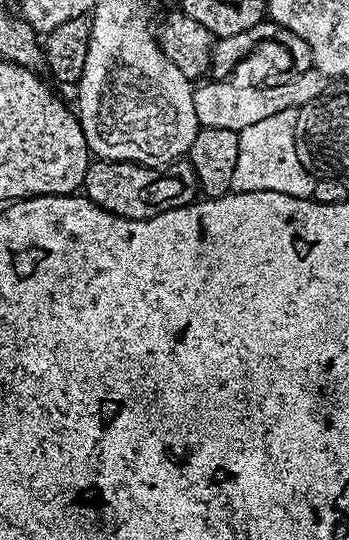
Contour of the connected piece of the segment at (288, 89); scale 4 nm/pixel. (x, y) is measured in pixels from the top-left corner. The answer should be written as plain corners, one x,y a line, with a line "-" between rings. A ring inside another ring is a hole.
311,68
284,84
268,86
238,86
230,82
201,83
194,88
193,106
199,125
204,128
232,129
240,132
263,118
282,113
286,109
299,109
321,99
330,89
331,79
322,71

